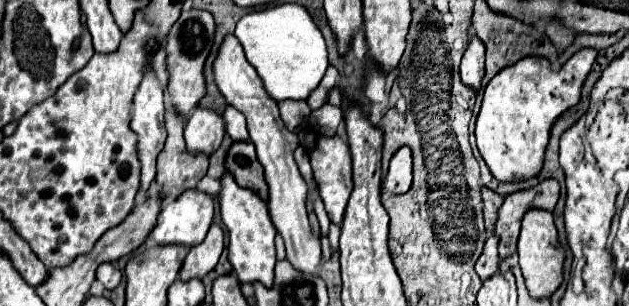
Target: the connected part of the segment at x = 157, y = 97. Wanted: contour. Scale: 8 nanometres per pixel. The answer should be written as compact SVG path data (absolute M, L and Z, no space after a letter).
M152 71L144 73L144 79L134 95L134 111L130 117L130 129L138 135L138 161L140 161L140 193L144 193L154 175L156 175L156 157L164 147L166 141L166 129L164 129L164 93L160 83L156 83L156 75L152 75Z

